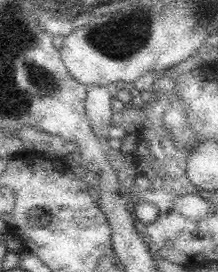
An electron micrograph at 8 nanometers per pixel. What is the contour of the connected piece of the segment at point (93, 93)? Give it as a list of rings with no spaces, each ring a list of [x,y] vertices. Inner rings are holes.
[[[91,85],[88,87],[85,110],[91,120],[94,133],[107,137],[107,131],[110,128],[113,109],[111,109],[111,93],[107,86]]]

